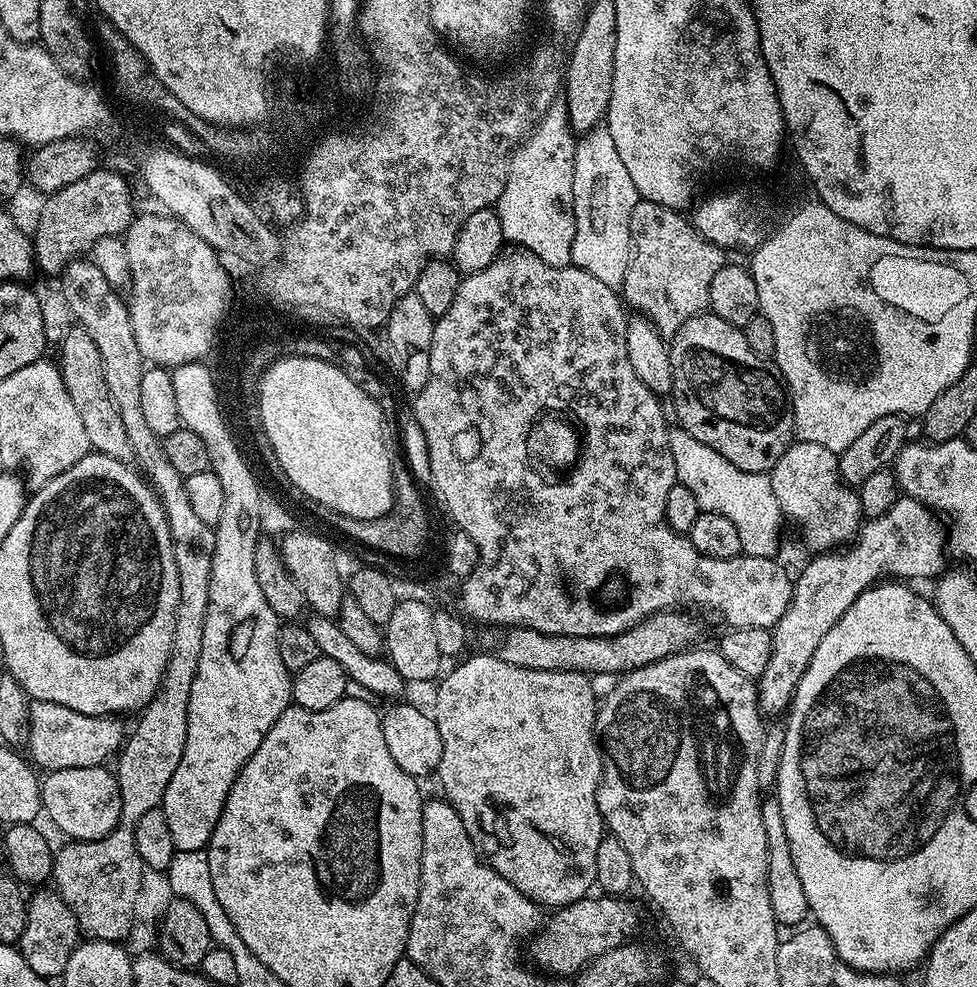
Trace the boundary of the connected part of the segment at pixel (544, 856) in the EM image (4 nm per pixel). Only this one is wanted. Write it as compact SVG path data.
M495 654L470 656L461 659L457 663L461 663L457 668L450 669L448 677L446 672L439 681L440 689L436 692L434 719L442 738L442 758L438 777L440 776L440 784L444 787L443 795L448 803L454 806L458 818L462 818L462 826L466 826L466 834L470 834L472 844L484 863L489 864L498 874L502 874L502 878L506 878L510 886L522 890L522 894L526 894L526 898L530 898L534 903L545 909L552 908L551 910L566 908L575 900L585 899L593 891L591 888L596 884L598 842L602 842L606 834L604 820L600 816L596 801L596 791L604 769L604 758L596 738L598 698L591 689L589 677L582 672L522 670L522 666L510 666L510 662L502 662Z

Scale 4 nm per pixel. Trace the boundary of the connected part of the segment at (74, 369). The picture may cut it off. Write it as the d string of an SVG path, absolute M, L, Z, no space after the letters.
M79 326L72 328L66 338L58 345L58 363L62 382L70 394L70 402L74 402L78 414L85 423L86 434L89 435L91 449L116 461L131 463L135 456L126 426L119 417L118 408L110 398L110 390L106 390L106 373L102 370L102 354L98 354L98 346L94 346L94 338L86 334Z

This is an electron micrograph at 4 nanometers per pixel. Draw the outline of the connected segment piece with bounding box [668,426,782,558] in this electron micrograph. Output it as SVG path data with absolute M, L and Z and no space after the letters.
M669 427L668 437L670 454L674 454L676 479L682 486L694 490L694 498L698 498L701 512L720 512L730 518L730 522L734 522L738 538L742 538L743 555L775 557L776 547L780 544L780 524L782 525L782 516L775 500L760 500L760 488L756 484L732 484L733 473L726 470L722 454L718 454L718 450L710 450L710 446L698 443L685 428Z

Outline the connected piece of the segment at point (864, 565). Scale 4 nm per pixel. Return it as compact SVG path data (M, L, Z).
M901 495L900 499L894 502L894 506L886 510L886 514L873 520L865 519L860 525L860 531L843 550L813 555L811 557L813 560L801 570L800 577L798 575L795 577L790 606L786 606L786 614L782 614L782 618L778 618L776 627L771 629L770 662L766 662L766 670L762 670L756 690L761 713L771 718L779 712L781 715L788 710L798 682L802 674L806 674L806 666L810 666L810 658L814 658L814 650L818 650L818 642L822 642L822 638L830 634L834 622L838 622L838 618L842 618L846 610L850 610L850 606L867 588L871 588L881 578L896 577L904 582L935 581L945 571L944 556L946 557L946 528L941 517L913 496L906 495Z

